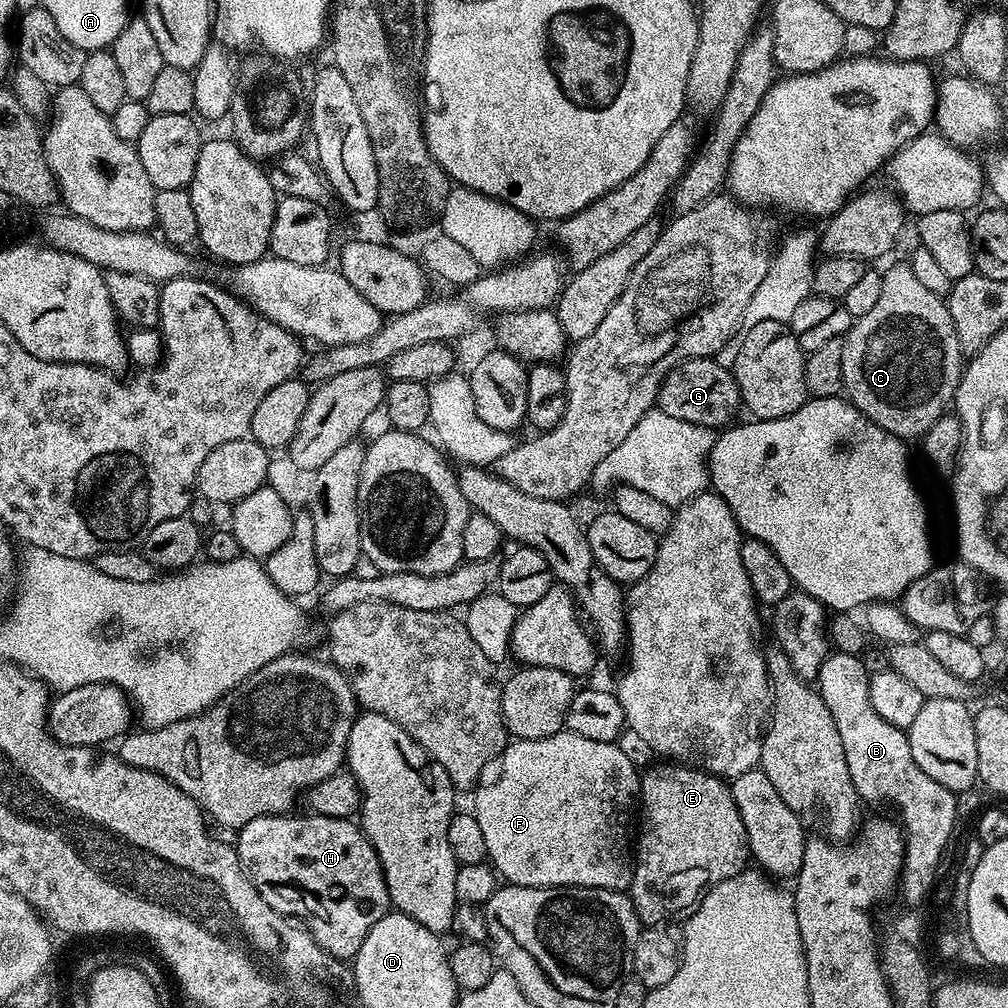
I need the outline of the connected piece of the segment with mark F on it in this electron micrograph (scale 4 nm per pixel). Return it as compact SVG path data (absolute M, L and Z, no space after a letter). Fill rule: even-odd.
M570 731L559 732L550 738L538 738L537 740L513 739L499 757L500 773L496 781L489 786L488 792L484 786L477 787L476 808L474 815L478 826L482 830L482 838L486 838L486 850L491 867L507 883L518 886L534 886L535 888L563 888L575 886L578 888L611 888L624 890L631 885L632 870L634 867L633 857L630 855L630 836L628 840L628 823L632 820L632 807L635 809L640 795L641 773L636 772L632 760L620 749L619 743L594 742L594 738L582 738L582 734L574 734Z

